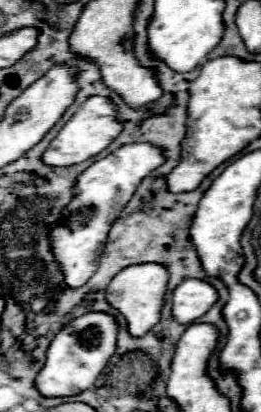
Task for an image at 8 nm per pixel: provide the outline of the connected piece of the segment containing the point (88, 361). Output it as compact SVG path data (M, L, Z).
M87 312L65 326L51 342L47 350L47 362L43 370L37 374L37 388L43 396L75 396L87 388L91 388L107 366L109 358L117 348L117 332L119 324L113 314L107 312Z

